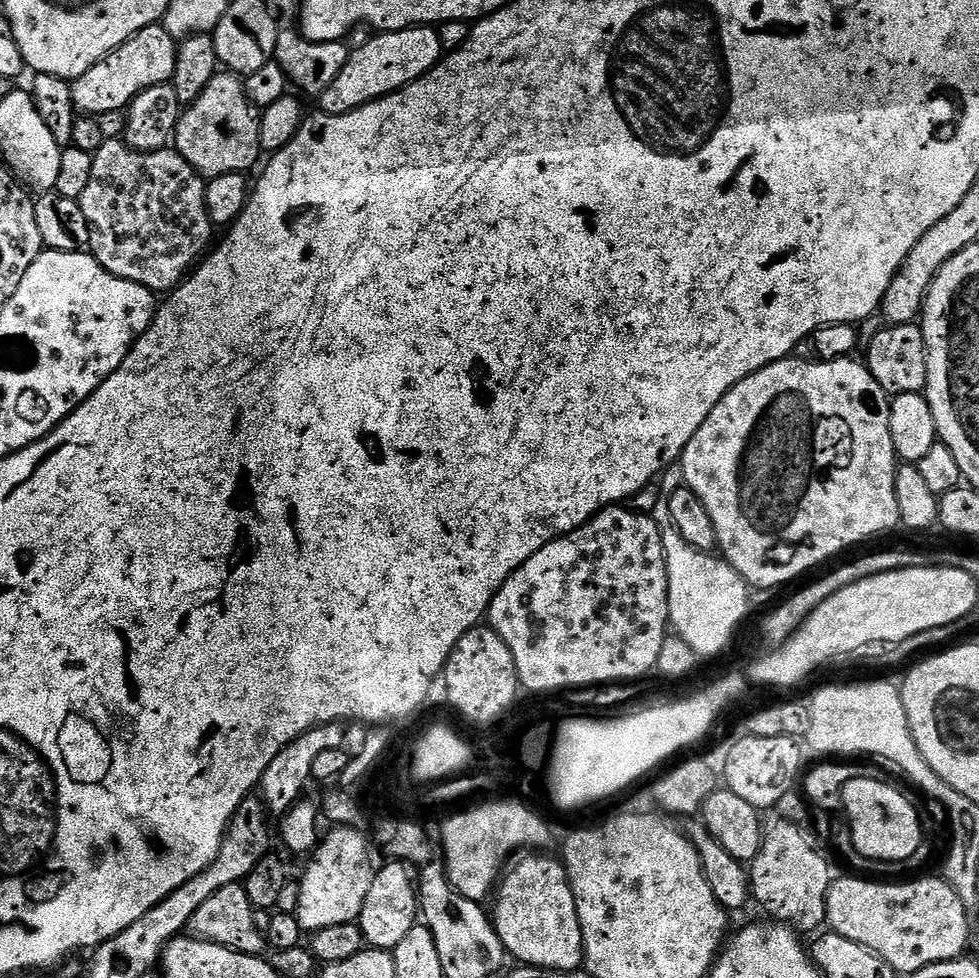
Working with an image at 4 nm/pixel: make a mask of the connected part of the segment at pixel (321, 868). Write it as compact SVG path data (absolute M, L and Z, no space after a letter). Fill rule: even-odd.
M324 840L308 861L308 869L300 880L300 893L296 896L296 908L294 907L296 920L305 933L311 934L326 930L326 926L342 926L359 921L362 902L366 902L366 894L370 891L374 875L367 842Z

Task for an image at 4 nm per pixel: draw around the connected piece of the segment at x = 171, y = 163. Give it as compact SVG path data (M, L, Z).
M120 138L104 140L92 161L94 170L90 170L90 183L80 199L80 209L90 226L90 255L118 278L138 282L154 294L171 293L213 243L214 225L206 210L205 177L175 150L136 152Z

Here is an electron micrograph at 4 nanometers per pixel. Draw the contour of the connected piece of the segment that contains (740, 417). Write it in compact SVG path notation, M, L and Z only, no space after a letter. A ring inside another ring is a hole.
M785 358L750 374L738 386L734 386L710 410L710 418L698 426L698 434L690 438L680 457L679 467L684 467L683 483L698 498L702 498L702 506L706 506L706 514L710 514L710 522L714 522L716 548L719 555L727 560L728 565L739 574L744 583L756 588L776 588L779 584L788 584L799 578L803 572L816 568L827 562L831 556L839 554L843 548L852 548L879 532L888 532L900 524L898 514L898 498L894 494L894 478L898 467L898 457L894 450L894 438L890 438L890 406L889 394L874 382L874 374L856 358L813 362L799 358Z

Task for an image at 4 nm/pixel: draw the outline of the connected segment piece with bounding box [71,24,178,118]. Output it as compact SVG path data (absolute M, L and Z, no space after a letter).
M160 24L143 28L138 34L134 34L134 38L130 38L106 58L90 66L86 74L71 81L72 101L77 113L89 118L98 118L102 114L124 112L132 100L142 94L142 90L169 83L176 65L177 47L178 40Z

